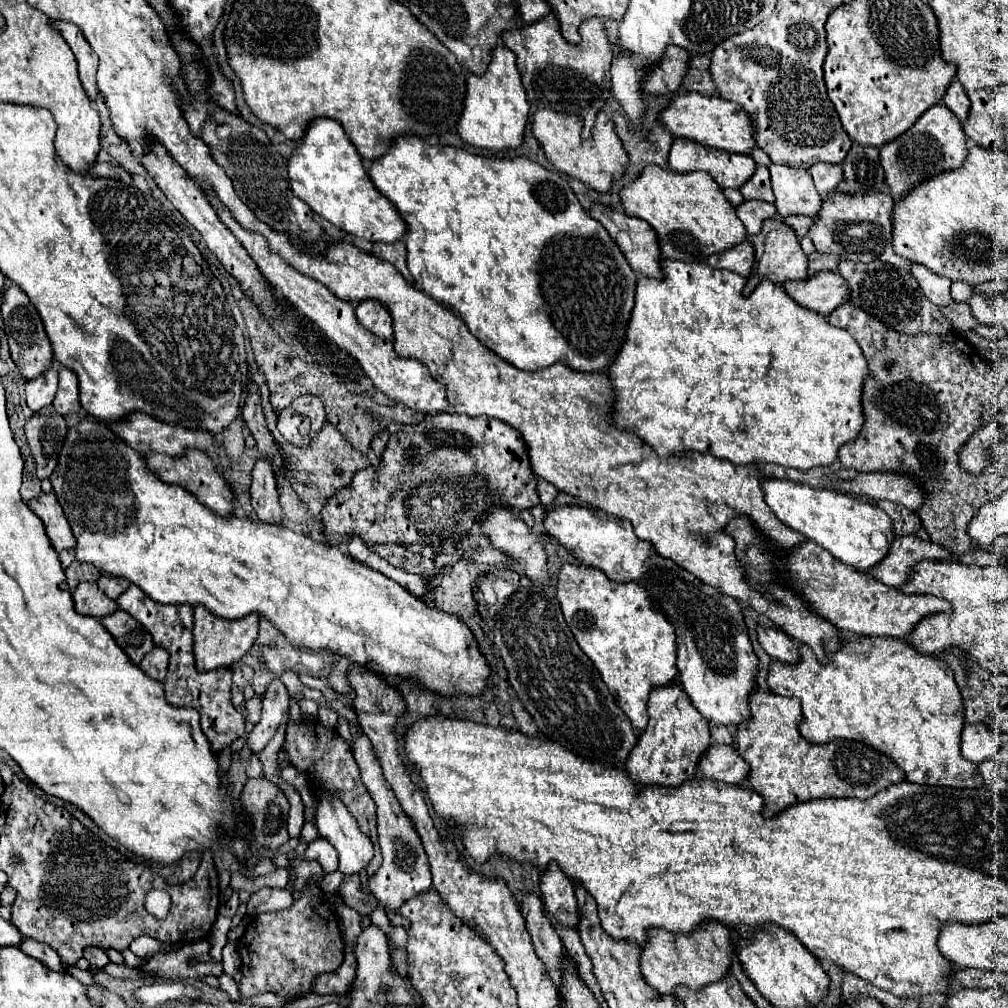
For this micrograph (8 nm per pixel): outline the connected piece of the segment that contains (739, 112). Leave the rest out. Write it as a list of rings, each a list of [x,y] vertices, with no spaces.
[[[697,92],[675,96],[675,100],[663,110],[661,122],[679,138],[689,138],[699,144],[707,144],[715,150],[735,152],[735,154],[751,154],[757,146],[755,140],[755,124],[747,116],[747,112],[729,100],[719,96],[703,96]]]

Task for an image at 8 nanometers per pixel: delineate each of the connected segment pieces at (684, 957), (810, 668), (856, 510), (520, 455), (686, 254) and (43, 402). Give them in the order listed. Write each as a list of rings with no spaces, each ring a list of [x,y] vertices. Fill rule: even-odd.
[[[705,920],[699,930],[691,934],[673,934],[663,928],[647,930],[647,944],[641,950],[639,968],[643,978],[661,994],[673,994],[675,986],[689,986],[701,990],[705,984],[719,980],[731,970],[733,932],[717,920]]]
[[[859,638],[859,640],[847,640],[843,644],[843,648],[829,656],[829,662],[823,666],[813,650],[809,646],[803,646],[799,644],[799,654],[801,654],[801,662],[795,664],[795,666],[787,666],[783,662],[771,662],[771,670],[769,670],[769,688],[779,694],[779,696],[787,696],[787,698],[799,698],[801,700],[801,710],[803,710],[803,724],[801,724],[801,734],[811,742],[811,744],[827,744],[835,738],[849,738],[849,740],[855,740],[855,742],[861,742],[861,744],[867,744],[875,750],[879,750],[881,754],[889,756],[905,774],[905,780],[907,782],[915,782],[915,784],[929,784],[929,786],[949,786],[949,788],[985,788],[985,780],[977,768],[975,762],[967,762],[963,756],[961,756],[961,730],[963,730],[963,724],[965,724],[965,706],[963,706],[963,698],[961,698],[961,692],[959,692],[959,686],[953,678],[953,672],[951,668],[943,662],[943,660],[937,660],[937,658],[931,658],[931,656],[921,656],[917,654],[917,650],[913,646],[907,646],[903,640],[895,640],[895,638]]]
[[[777,478],[765,480],[763,492],[767,506],[775,516],[779,516],[779,520],[859,572],[867,572],[877,566],[889,554],[889,548],[895,540],[891,518],[879,506],[863,502],[849,494],[827,488],[811,488],[807,484]]]
[[[441,412],[427,416],[415,426],[403,426],[399,432],[393,432],[387,450],[381,456],[381,466],[369,466],[355,474],[349,488],[327,500],[321,516],[327,544],[345,544],[347,536],[359,536],[365,544],[421,544],[439,548],[443,538],[455,542],[461,532],[477,532],[479,510],[485,512],[487,504],[507,504],[513,510],[525,510],[539,504],[537,480],[529,464],[527,444],[515,428],[495,418],[469,418],[467,414]],[[481,486],[487,486],[483,500],[479,494]]]
[[[649,164],[633,184],[621,190],[621,202],[629,216],[637,216],[655,228],[661,254],[669,260],[705,262],[707,256],[725,252],[747,240],[745,226],[737,218],[735,208],[707,172],[679,174]]]
[[[51,368],[47,374],[43,374],[43,378],[35,378],[31,382],[27,382],[25,386],[27,392],[27,406],[37,414],[43,408],[51,406],[55,392],[57,392],[57,370]]]

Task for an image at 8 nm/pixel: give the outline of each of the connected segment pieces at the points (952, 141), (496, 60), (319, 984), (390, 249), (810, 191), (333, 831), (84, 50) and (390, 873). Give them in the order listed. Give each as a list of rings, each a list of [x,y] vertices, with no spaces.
[[[935,104],[933,108],[929,108],[905,134],[879,148],[879,160],[895,202],[905,198],[915,186],[923,184],[925,180],[947,170],[961,168],[967,154],[969,150],[963,124],[943,104]]]
[[[497,46],[493,50],[493,60],[487,72],[483,76],[469,74],[467,78],[467,98],[461,120],[457,124],[457,132],[467,144],[485,148],[489,152],[515,150],[523,144],[527,116],[529,102],[515,64],[515,54],[505,46]]]
[[[345,948],[345,960],[333,974],[323,974],[315,980],[315,994],[345,994],[355,978],[355,954],[353,948]]]
[[[397,240],[397,242],[393,242],[393,244],[385,244],[385,242],[373,244],[373,256],[381,258],[381,260],[385,260],[385,262],[389,262],[389,264],[393,264],[393,266],[407,278],[407,282],[415,284],[413,276],[411,276],[409,270],[407,270],[407,264],[405,264],[407,250],[405,250],[405,244],[403,244],[401,240]]]
[[[771,164],[771,184],[775,194],[777,214],[787,216],[809,216],[813,218],[821,210],[821,196],[817,194],[809,170],[795,170],[781,164]]]
[[[321,796],[319,798],[319,802],[317,802],[317,814],[315,814],[315,826],[319,828],[319,834],[325,840],[329,840],[335,846],[335,850],[339,852],[339,870],[345,876],[359,874],[361,870],[367,868],[367,864],[373,858],[373,844],[359,830],[357,820],[349,814],[349,810],[345,808],[345,804],[341,804],[339,798],[333,798],[333,796]]]
[[[55,22],[53,26],[59,30],[59,34],[67,40],[69,48],[73,50],[73,54],[77,58],[77,64],[79,64],[81,84],[83,84],[89,100],[95,102],[97,96],[99,96],[99,90],[97,90],[97,84],[95,84],[95,72],[97,72],[99,60],[95,58],[95,52],[91,50],[87,40],[83,38],[79,26],[75,26],[71,22]]]
[[[357,720],[351,726],[353,726],[353,754],[355,754],[355,760],[361,768],[361,780],[377,806],[377,832],[379,832],[379,846],[383,852],[383,864],[375,872],[375,876],[369,878],[369,890],[379,900],[381,906],[397,912],[399,906],[403,906],[403,902],[407,902],[415,894],[431,888],[429,862],[427,862],[427,854],[423,850],[419,834],[415,832],[411,818],[401,808],[399,800],[393,794],[393,788],[389,786],[389,782],[383,776],[379,760],[373,752],[371,740],[361,732]]]

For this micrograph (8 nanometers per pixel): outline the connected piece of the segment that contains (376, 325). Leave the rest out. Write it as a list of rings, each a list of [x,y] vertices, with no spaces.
[[[363,300],[357,308],[357,322],[381,338],[393,338],[393,318],[383,302]]]

